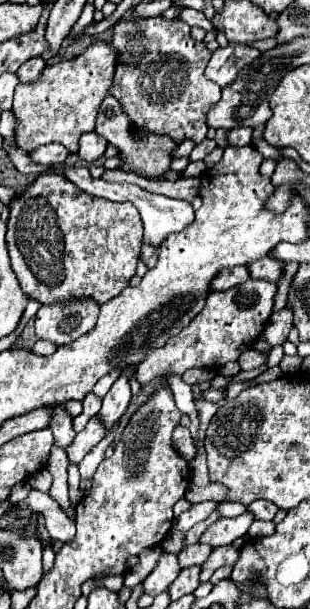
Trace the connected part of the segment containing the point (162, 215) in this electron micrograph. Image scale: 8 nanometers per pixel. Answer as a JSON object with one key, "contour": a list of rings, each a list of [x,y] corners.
{"contour":[[[66,163],[55,165],[55,169],[62,168],[64,175],[77,184],[81,190],[89,192],[91,196],[101,196],[101,198],[107,198],[107,200],[113,200],[113,202],[131,202],[139,214],[141,214],[141,220],[143,220],[143,226],[145,226],[145,242],[153,244],[153,246],[159,246],[161,240],[167,236],[167,234],[173,234],[173,232],[183,232],[191,222],[193,222],[193,216],[195,216],[195,210],[189,202],[185,200],[173,200],[173,198],[167,198],[167,196],[161,196],[161,194],[153,194],[153,192],[147,192],[135,184],[109,184],[105,180],[95,180],[91,178],[89,174],[89,168],[87,166],[73,166],[70,167]]]}

